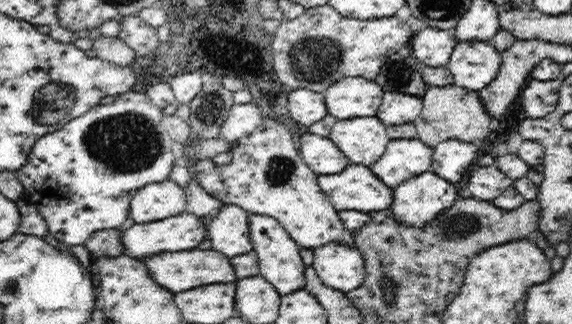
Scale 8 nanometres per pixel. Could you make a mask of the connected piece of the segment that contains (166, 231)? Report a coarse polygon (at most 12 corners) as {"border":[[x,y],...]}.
{"border":[[183,212],[121,232],[135,260],[198,249],[202,218]]}

